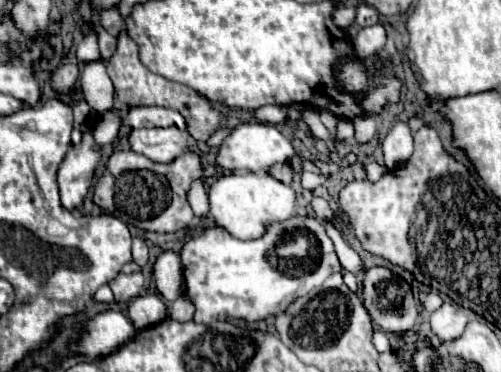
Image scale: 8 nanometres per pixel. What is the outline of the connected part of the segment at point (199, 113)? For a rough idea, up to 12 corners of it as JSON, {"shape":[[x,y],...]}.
{"shape":[[128,34],[106,62],[128,106],[178,110],[194,140],[208,140],[220,114],[192,88],[152,74]]}

